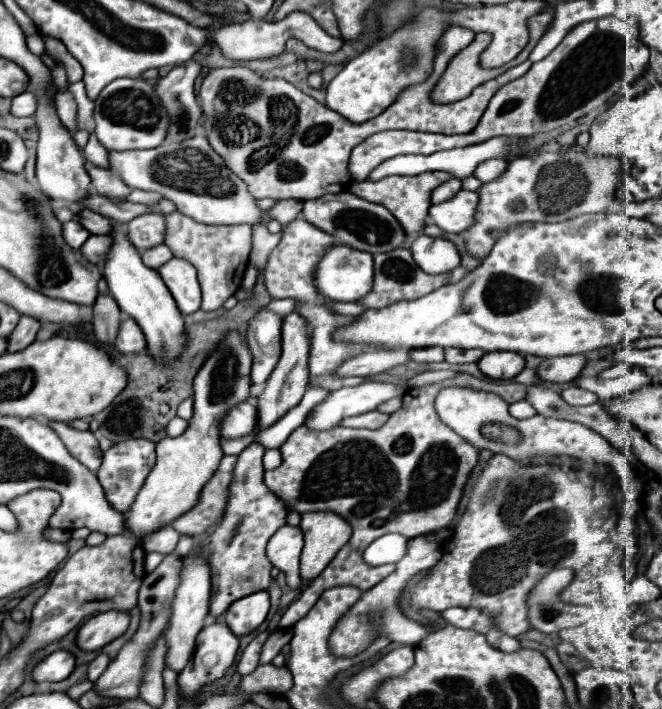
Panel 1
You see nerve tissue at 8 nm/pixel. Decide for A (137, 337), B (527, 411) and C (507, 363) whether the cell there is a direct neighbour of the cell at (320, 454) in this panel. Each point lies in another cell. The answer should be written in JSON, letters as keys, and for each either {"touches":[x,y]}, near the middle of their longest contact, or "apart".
{"A":"apart","B":{"touches":[516,401]},"C":{"touches":[497,379]}}

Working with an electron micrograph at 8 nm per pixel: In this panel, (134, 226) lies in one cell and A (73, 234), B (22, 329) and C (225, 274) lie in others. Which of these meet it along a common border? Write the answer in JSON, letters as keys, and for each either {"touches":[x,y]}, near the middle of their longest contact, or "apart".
{"A":"apart","B":"apart","C":{"touches":[165,228]}}

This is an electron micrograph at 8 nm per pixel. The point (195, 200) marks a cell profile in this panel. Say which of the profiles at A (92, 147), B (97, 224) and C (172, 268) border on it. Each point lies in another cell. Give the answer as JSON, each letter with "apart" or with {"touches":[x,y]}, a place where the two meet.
{"A":{"touches":[108,159]},"B":"apart","C":"apart"}

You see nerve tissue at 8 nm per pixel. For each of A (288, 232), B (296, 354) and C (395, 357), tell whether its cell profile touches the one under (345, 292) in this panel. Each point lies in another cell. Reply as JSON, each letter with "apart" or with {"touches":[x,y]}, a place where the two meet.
{"A":{"touches":[314,273]},"B":"apart","C":"apart"}

